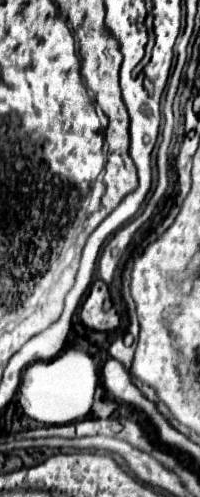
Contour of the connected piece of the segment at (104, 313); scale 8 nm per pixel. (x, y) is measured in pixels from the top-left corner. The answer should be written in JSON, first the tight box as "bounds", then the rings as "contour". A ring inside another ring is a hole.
{"bounds":[81,280,119,330],"contour":[[[97,280],[83,306],[81,306],[81,320],[87,328],[93,328],[93,330],[115,330],[119,326],[119,314],[113,310],[111,302],[109,302],[109,290],[107,290],[107,284]]]}

